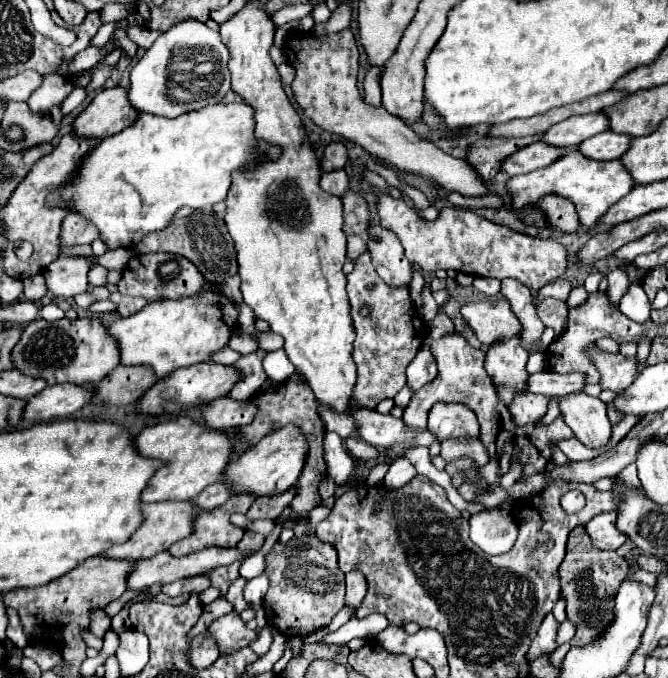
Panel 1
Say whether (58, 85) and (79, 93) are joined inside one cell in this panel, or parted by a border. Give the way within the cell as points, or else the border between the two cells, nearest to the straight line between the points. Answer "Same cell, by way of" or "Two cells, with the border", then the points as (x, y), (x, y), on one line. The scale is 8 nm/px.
Two cells, with the border (62, 107), (64, 100), (67, 100), (68, 96), (73, 92), (73, 85)

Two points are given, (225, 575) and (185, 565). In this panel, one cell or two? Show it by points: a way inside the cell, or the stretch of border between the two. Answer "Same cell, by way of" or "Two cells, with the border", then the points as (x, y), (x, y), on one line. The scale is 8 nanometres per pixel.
Two cells, with the border (204, 574), (208, 570), (213, 570), (214, 568), (219, 568), (220, 566), (228, 566), (228, 564), (232, 564), (232, 562), (243, 559)

